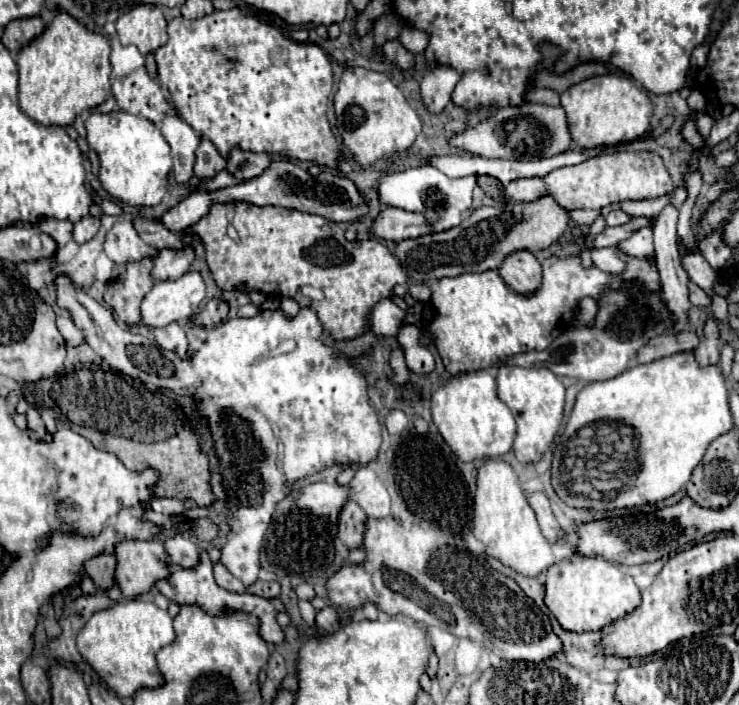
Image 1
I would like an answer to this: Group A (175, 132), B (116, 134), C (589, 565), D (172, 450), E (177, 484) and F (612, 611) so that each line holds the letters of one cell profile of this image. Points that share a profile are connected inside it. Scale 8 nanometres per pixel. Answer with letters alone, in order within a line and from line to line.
A
B
C F
D E

